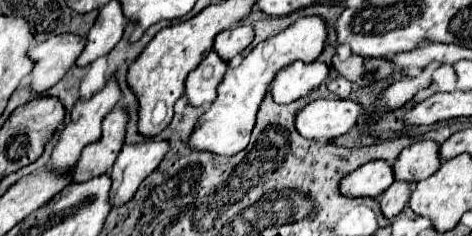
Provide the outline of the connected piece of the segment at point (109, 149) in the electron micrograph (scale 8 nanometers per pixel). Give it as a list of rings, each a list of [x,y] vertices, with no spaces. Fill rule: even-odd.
[[[118,107],[106,115],[102,121],[102,135],[96,143],[90,143],[84,147],[76,171],[74,171],[74,181],[90,181],[102,173],[106,173],[118,153],[124,147],[124,135],[126,135],[126,125],[128,125],[128,111],[124,107]]]

